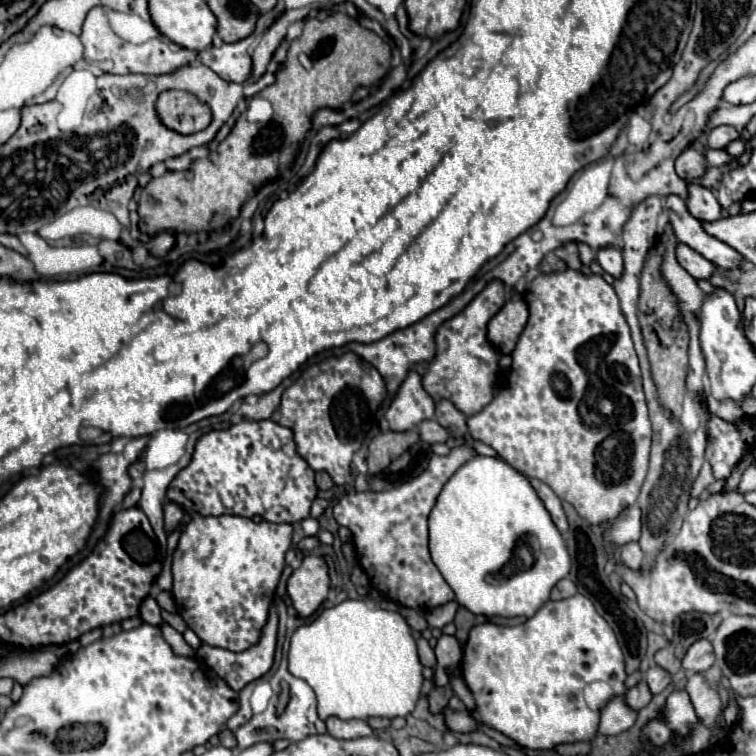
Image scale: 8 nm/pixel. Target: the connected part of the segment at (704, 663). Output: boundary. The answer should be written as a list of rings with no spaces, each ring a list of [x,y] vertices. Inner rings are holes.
[[[708,640],[694,642],[682,660],[682,668],[686,672],[700,672],[700,674],[706,672],[712,664],[714,664],[714,650]]]

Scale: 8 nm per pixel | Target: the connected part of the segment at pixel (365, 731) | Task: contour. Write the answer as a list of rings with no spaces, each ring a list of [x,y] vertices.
[[[328,718],[326,726],[328,726],[328,734],[334,738],[360,738],[360,736],[370,736],[374,732],[366,720]]]

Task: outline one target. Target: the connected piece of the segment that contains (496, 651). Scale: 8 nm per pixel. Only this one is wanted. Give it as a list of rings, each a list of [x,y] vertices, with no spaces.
[[[574,594],[574,596],[564,598],[564,600],[546,600],[532,618],[528,618],[524,624],[518,624],[518,626],[498,626],[498,624],[492,624],[492,622],[484,622],[484,624],[474,626],[468,634],[468,642],[466,642],[466,648],[464,648],[462,676],[464,676],[464,682],[470,688],[470,692],[474,696],[474,702],[476,702],[474,712],[470,712],[474,716],[474,720],[478,724],[486,724],[486,726],[502,732],[504,736],[516,740],[518,744],[522,744],[530,750],[550,750],[550,748],[554,748],[558,744],[566,744],[566,742],[590,742],[598,734],[600,712],[588,708],[588,704],[584,700],[584,694],[582,694],[584,686],[594,682],[594,680],[602,680],[602,682],[608,682],[612,686],[612,690],[624,690],[624,680],[626,680],[624,654],[618,646],[618,640],[614,638],[614,630],[610,630],[610,626],[606,626],[606,620],[598,614],[598,610],[594,610],[594,604],[582,594]]]

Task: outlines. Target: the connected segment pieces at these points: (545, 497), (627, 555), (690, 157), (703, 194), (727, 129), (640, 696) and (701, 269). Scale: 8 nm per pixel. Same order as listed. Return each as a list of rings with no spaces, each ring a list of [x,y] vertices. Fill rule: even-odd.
[[[528,478],[528,480],[530,480],[530,484],[532,484],[532,488],[536,490],[536,494],[540,496],[540,500],[544,502],[546,510],[550,512],[552,522],[556,524],[556,528],[558,528],[562,534],[566,534],[566,532],[568,532],[568,522],[566,522],[566,516],[564,516],[560,498],[558,498],[544,482],[540,482],[540,480],[536,480],[536,478]]]
[[[630,542],[630,544],[624,544],[620,548],[620,562],[630,568],[630,570],[640,570],[642,566],[642,560],[644,560],[644,554],[638,546],[638,542]]]
[[[688,148],[676,160],[676,174],[682,180],[696,180],[696,178],[700,178],[704,174],[704,170],[706,170],[704,150]]]
[[[688,182],[688,200],[686,200],[688,212],[698,220],[714,222],[720,218],[720,204],[712,190],[698,186],[694,182]]]
[[[716,126],[710,134],[708,134],[708,140],[706,140],[706,146],[708,148],[726,148],[728,142],[740,138],[740,134],[732,128],[732,126]]]
[[[640,680],[634,688],[630,688],[626,692],[626,702],[630,708],[644,708],[650,702],[650,698],[652,698],[652,694],[650,694],[646,680]]]
[[[682,242],[676,244],[676,258],[678,258],[680,266],[682,266],[688,274],[692,274],[696,280],[698,280],[698,278],[708,280],[710,274],[716,270],[716,266],[714,266],[710,260],[706,260],[704,256],[700,256],[698,252],[694,252],[690,246],[686,246],[686,244],[682,244]]]

